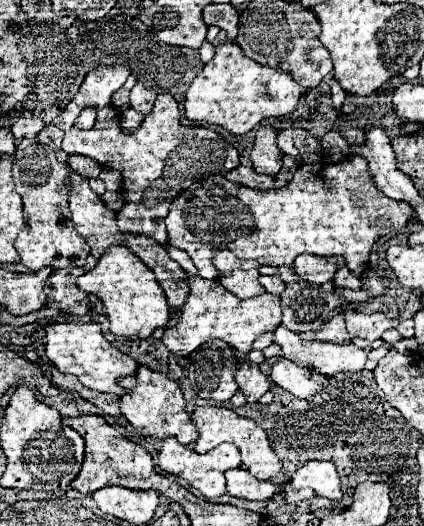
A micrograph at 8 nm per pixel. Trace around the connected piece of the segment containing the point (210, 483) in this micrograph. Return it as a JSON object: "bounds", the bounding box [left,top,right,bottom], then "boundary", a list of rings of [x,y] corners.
{"bounds":[158,437,240,499],"boundary":[[[168,437],[162,441],[162,449],[158,453],[158,467],[168,473],[168,475],[176,475],[180,479],[184,479],[190,487],[198,489],[204,497],[208,499],[214,499],[214,497],[220,497],[226,493],[226,479],[224,479],[224,473],[232,467],[240,467],[240,451],[236,445],[230,445],[230,443],[222,443],[220,447],[214,447],[212,451],[204,453],[204,455],[198,455],[196,451],[180,445],[176,439]]]}

